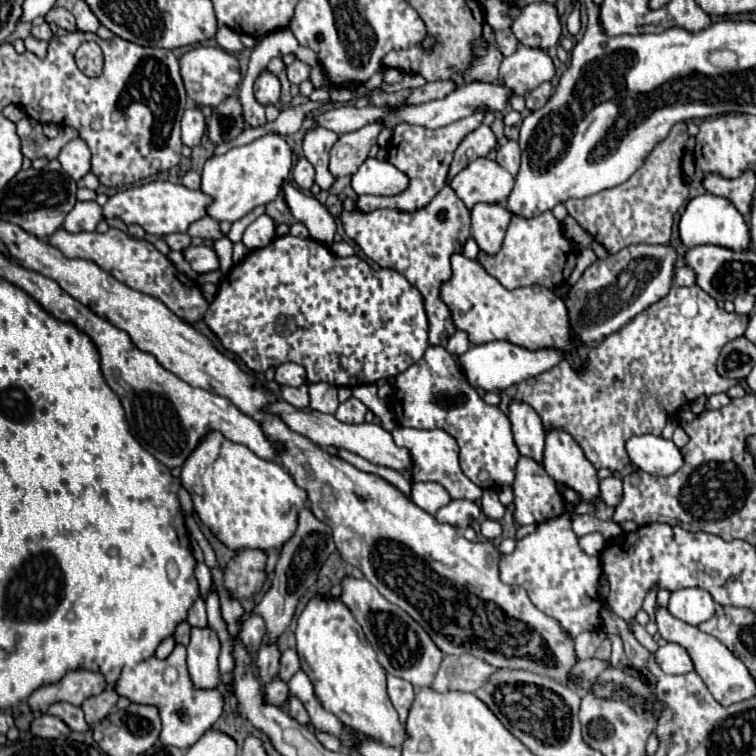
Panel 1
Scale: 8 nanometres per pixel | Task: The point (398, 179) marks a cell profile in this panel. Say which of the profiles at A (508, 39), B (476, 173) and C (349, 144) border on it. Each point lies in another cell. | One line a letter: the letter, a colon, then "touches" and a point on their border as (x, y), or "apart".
A: apart
B: apart
C: touches (359, 165)

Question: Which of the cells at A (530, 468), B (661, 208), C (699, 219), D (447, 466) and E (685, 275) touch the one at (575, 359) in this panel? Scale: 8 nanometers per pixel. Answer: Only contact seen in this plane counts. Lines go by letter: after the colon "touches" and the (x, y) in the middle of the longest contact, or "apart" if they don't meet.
A: apart
B: apart
C: apart
D: apart
E: apart

